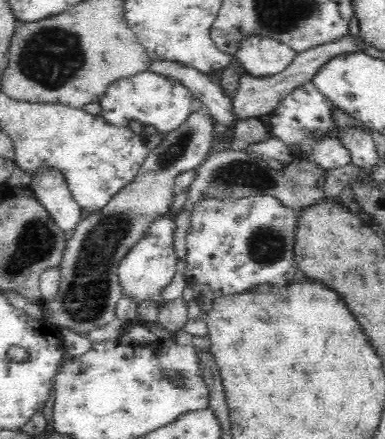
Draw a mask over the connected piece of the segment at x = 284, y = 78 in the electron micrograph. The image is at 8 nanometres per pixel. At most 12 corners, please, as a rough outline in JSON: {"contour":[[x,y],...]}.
{"contour":[[360,36],[297,54],[271,77],[245,73],[233,99],[236,122],[267,116],[312,81],[328,59],[360,51]]}

